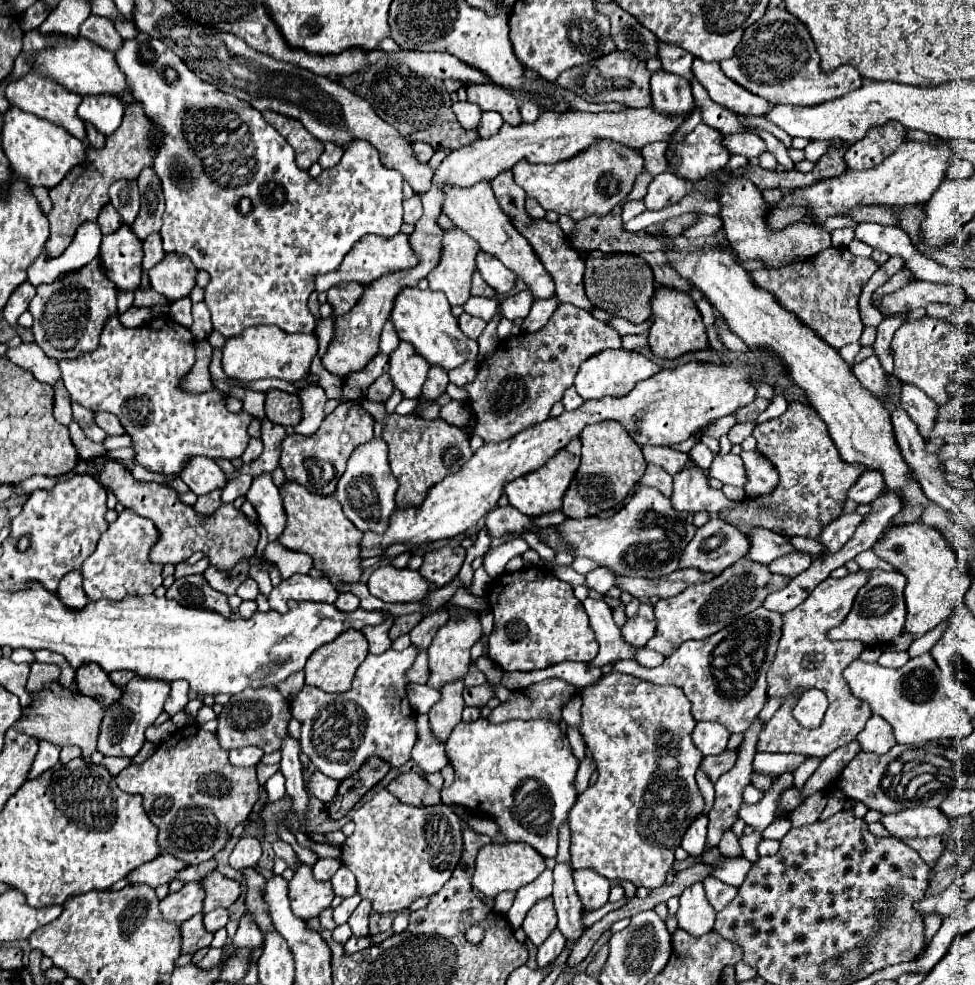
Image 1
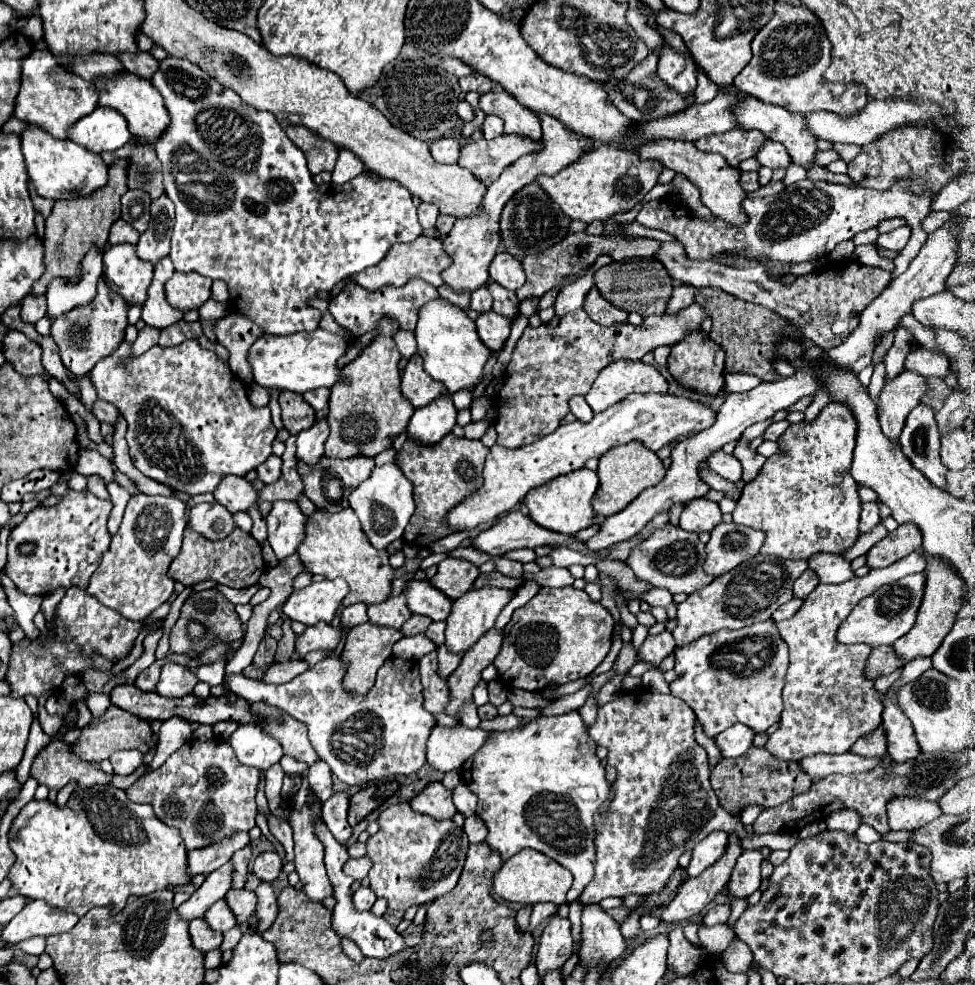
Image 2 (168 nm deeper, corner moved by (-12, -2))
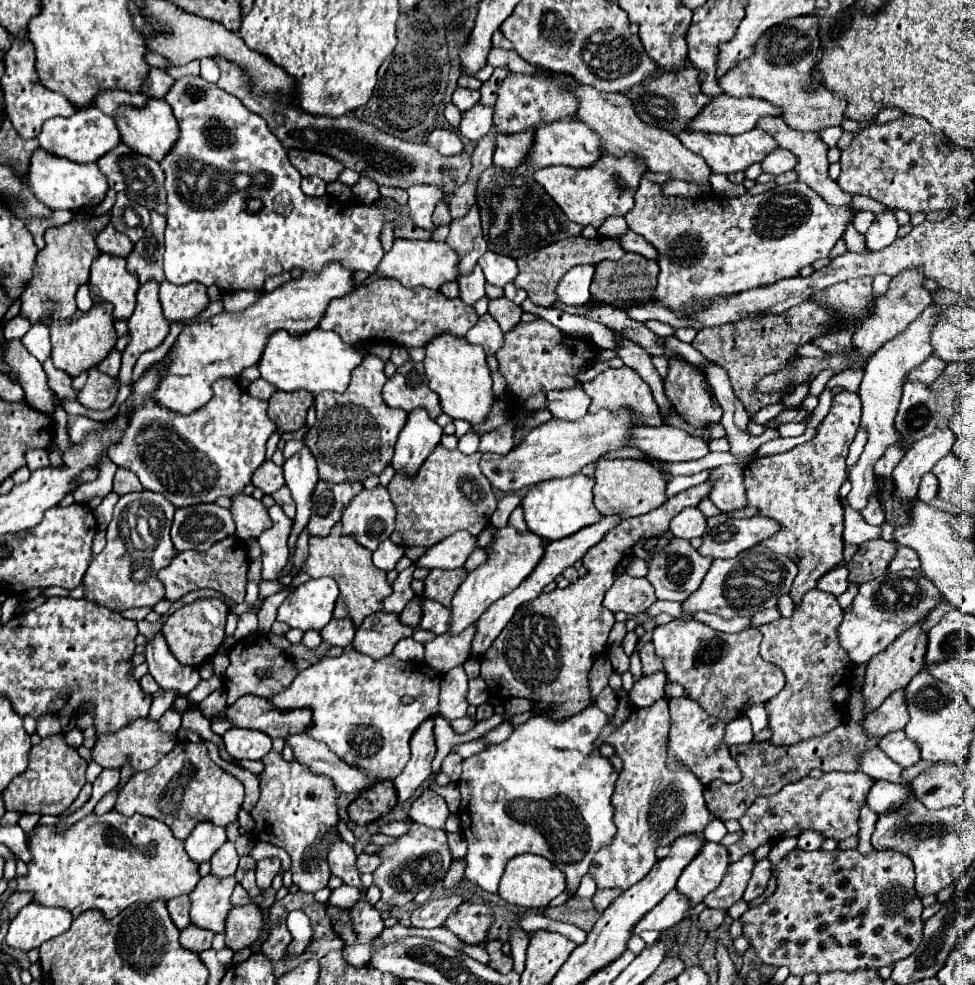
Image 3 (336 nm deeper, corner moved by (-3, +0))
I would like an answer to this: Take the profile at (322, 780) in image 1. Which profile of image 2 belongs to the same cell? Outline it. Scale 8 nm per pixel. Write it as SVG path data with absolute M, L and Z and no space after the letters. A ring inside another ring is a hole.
M338 791L322 805L322 817L324 817L330 833L334 833L334 837L338 841L342 841L342 845L346 845L346 841L352 835L352 827L346 821L348 803L350 803L350 797L344 791Z

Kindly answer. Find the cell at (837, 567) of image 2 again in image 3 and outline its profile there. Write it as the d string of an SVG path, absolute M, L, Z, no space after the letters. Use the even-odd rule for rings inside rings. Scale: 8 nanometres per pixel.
M839 565L833 571L825 573L817 583L817 589L827 591L827 593L831 593L835 597L843 595L847 591L847 587L849 587L849 583L847 583L847 567L845 565Z

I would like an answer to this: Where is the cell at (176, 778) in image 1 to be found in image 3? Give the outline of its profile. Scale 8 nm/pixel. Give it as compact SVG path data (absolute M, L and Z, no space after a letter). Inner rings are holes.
M179 741L177 747L153 769L135 773L129 779L129 783L119 791L113 809L125 817L139 813L159 819L169 825L177 839L187 839L193 827L201 821L211 821L221 827L233 823L241 803L243 783L213 763L205 745Z

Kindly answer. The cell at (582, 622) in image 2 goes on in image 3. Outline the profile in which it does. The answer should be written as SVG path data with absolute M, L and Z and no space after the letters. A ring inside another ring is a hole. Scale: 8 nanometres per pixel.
M705 481L701 485L695 485L687 491L677 493L675 497L669 499L669 503L665 503L665 507L659 507L657 511L651 511L647 515L639 515L633 519L623 519L619 521L607 535L603 541L599 541L597 545L593 545L587 555L583 557L585 561L585 569L587 575L577 579L575 583L571 583L565 589L555 589L551 593L541 593L533 603L523 605L515 617L505 625L505 629L499 633L499 637L493 641L493 645L481 655L481 677L485 679L489 693L501 699L509 699L509 697L525 697L531 699L533 705L533 713L535 715L549 715L551 719L567 719L577 715L579 711L587 709L593 701L591 701L591 689L589 689L589 671L593 667L593 661L601 655L607 653L607 637L609 631L615 623L613 613L609 609L605 609L601 605L603 595L607 593L607 589L613 585L613 573L623 575L629 567L629 563L635 559L633 547L641 541L641 539L653 539L653 537L661 537L663 533L669 531L669 523L671 519L683 511L685 507L697 507L699 501L707 499L709 493L713 489L713 481Z

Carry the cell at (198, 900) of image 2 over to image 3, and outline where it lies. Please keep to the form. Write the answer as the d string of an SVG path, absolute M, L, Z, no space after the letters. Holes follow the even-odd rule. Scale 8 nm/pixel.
M227 841L227 843L223 843L223 845L213 853L213 857L211 857L213 875L217 875L217 877L235 875L237 863L239 863L239 855L237 855L237 851L235 851L235 843Z

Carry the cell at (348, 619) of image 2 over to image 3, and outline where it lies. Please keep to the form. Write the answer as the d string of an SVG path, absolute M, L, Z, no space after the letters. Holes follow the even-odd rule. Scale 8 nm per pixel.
M331 619L321 629L321 637L331 647L347 647L355 637L355 627L347 619Z

